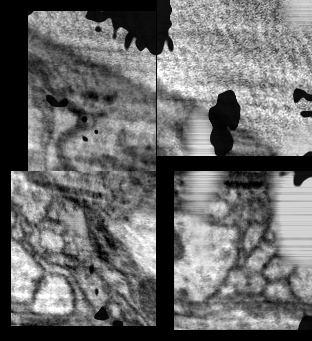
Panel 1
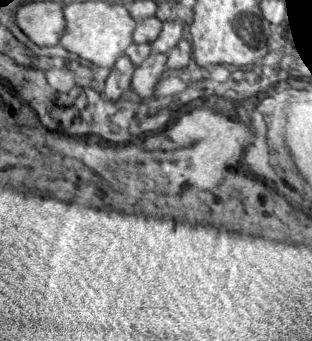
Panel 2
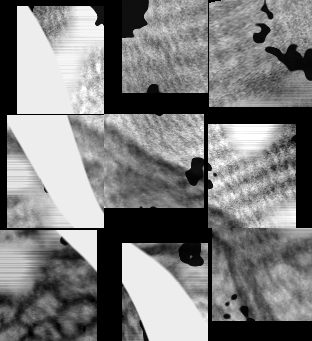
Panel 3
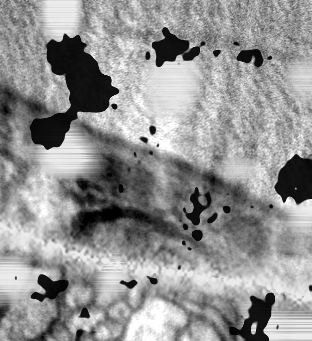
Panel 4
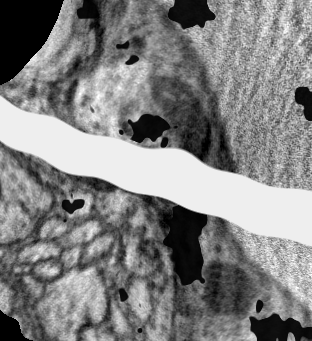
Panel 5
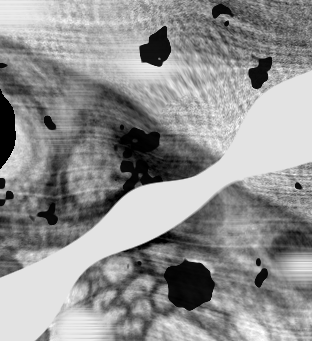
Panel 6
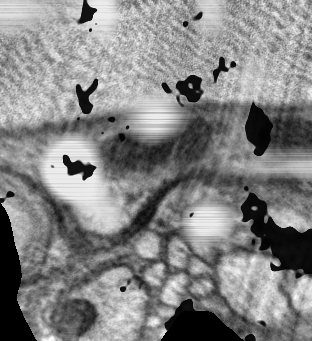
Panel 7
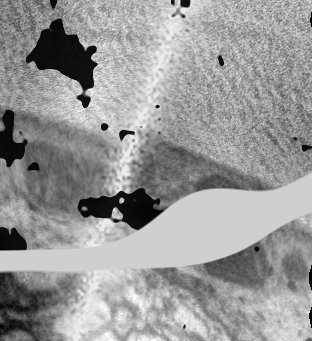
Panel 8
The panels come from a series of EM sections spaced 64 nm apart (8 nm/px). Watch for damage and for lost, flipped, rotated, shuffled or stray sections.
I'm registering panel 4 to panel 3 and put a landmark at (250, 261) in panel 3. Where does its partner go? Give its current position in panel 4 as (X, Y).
(238, 255)

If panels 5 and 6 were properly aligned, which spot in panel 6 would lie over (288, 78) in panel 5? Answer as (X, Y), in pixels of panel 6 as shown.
(192, 20)

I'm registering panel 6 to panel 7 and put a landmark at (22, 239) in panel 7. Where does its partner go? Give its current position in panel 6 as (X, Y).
(15, 171)

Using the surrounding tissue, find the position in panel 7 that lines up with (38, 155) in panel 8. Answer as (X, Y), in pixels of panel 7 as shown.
(112, 143)

